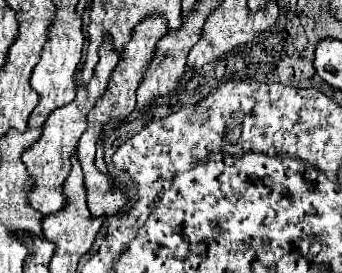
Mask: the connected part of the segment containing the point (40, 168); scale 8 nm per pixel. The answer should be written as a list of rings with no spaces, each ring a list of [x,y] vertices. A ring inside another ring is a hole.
[[[105,37],[101,49],[99,49],[99,63],[95,65],[95,73],[91,77],[89,83],[83,83],[79,81],[77,83],[77,89],[75,89],[75,99],[73,103],[65,105],[65,107],[59,107],[51,113],[51,117],[45,121],[43,125],[43,135],[39,137],[37,143],[33,143],[25,153],[23,153],[23,163],[27,165],[33,181],[35,181],[35,187],[33,187],[33,193],[29,195],[29,203],[41,211],[43,215],[49,215],[53,211],[59,211],[63,209],[65,205],[65,195],[63,195],[63,181],[69,177],[69,171],[71,171],[71,161],[69,157],[77,151],[77,141],[79,137],[83,135],[85,131],[85,115],[89,113],[89,109],[93,107],[93,101],[97,101],[97,97],[101,97],[101,93],[105,93],[105,85],[115,69],[119,61],[119,55],[117,51],[113,49],[113,43],[109,41],[109,37]]]

